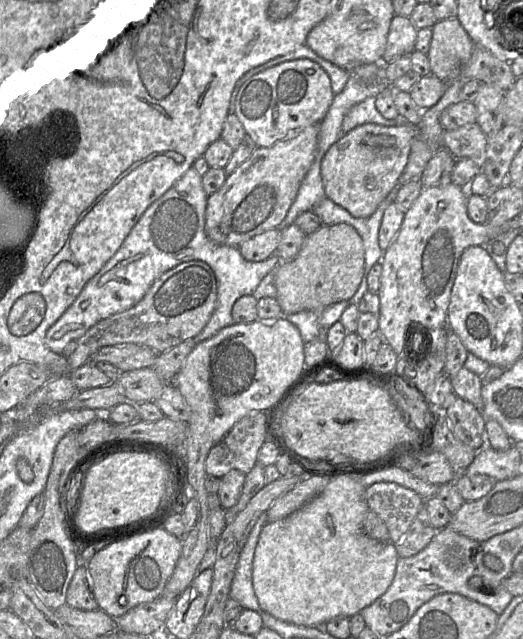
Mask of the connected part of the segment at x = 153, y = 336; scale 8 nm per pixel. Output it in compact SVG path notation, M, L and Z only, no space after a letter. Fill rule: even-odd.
M203 261L183 262L155 279L144 297L130 309L111 315L87 330L77 340L75 351L67 358L70 372L85 365L93 354L105 346L137 344L154 350L157 354L179 345L198 335L210 320L217 305L217 282L214 272Z

